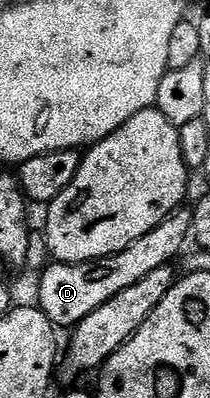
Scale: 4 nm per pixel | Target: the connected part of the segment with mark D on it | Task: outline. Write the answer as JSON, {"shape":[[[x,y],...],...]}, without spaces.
{"shape":[[[182,206],[159,226],[155,226],[151,234],[143,234],[139,242],[131,242],[131,246],[127,246],[127,250],[119,254],[104,256],[87,264],[50,263],[40,273],[41,285],[37,288],[36,303],[58,329],[72,329],[121,290],[135,286],[136,282],[142,281],[147,274],[154,273],[159,267],[172,265],[173,259],[182,255],[181,247],[190,243],[192,230],[193,213],[188,207]]]}

